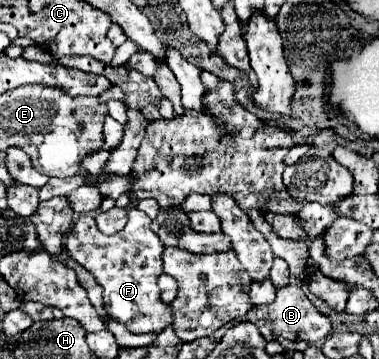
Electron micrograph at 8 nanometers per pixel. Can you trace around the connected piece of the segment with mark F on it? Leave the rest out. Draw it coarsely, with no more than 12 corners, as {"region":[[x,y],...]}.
{"region":[[80,215],[68,255],[104,289],[104,309],[134,333],[162,333],[160,239],[150,217],[104,235]]}

